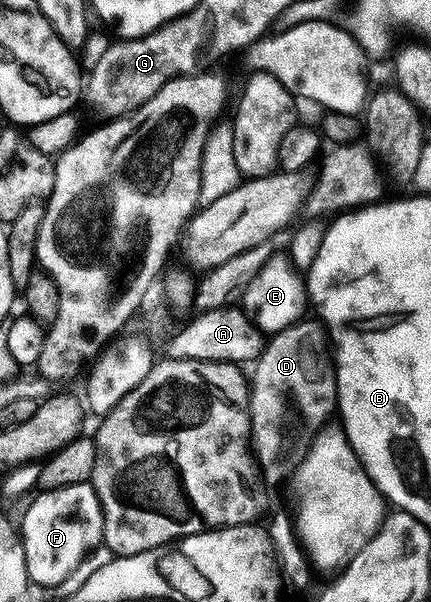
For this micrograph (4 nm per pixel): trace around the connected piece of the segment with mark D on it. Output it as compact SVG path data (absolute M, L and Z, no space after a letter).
M302 318L281 332L272 333L261 355L252 365L254 368L253 376L251 372L248 407L251 446L255 451L255 458L264 479L266 481L269 479L273 484L279 483L284 478L285 468L292 469L300 461L303 449L324 427L328 421L325 419L330 413L334 413L337 406L337 369L331 359L330 349L327 347L327 329L324 323L313 320Z

